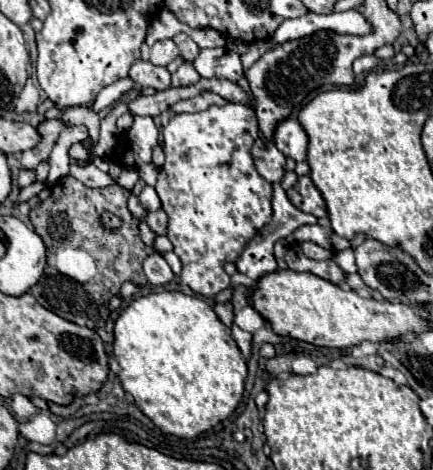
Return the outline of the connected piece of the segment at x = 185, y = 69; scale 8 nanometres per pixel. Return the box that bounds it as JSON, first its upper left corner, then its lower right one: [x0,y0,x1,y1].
[173,63,197,87]

